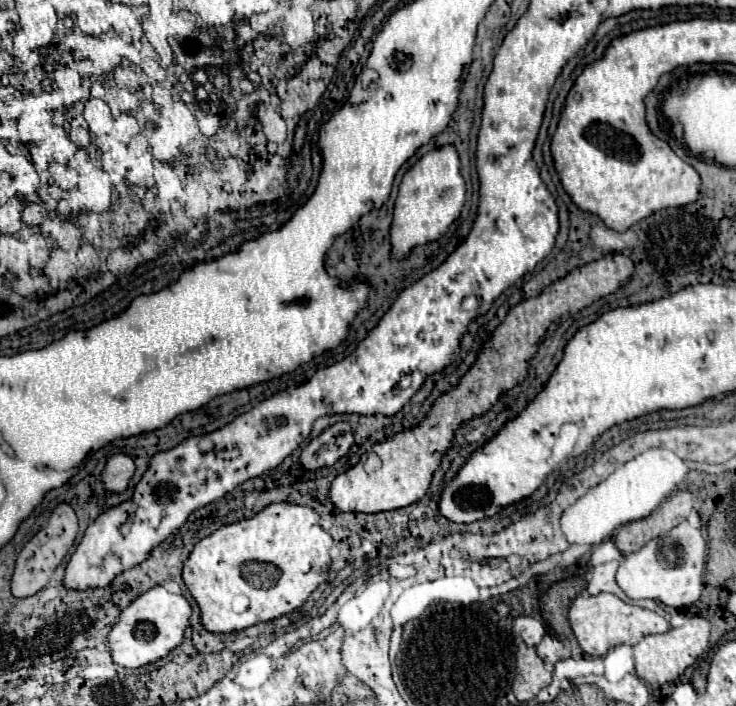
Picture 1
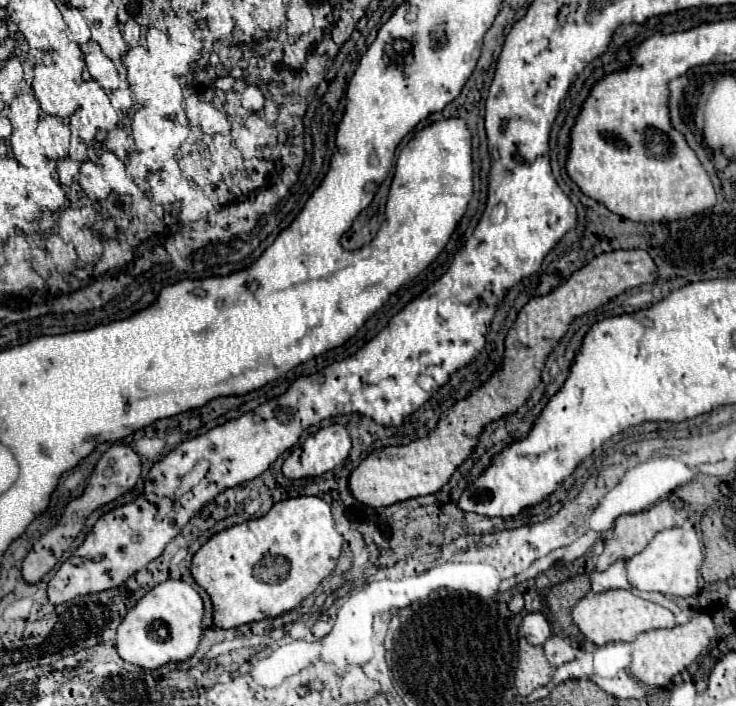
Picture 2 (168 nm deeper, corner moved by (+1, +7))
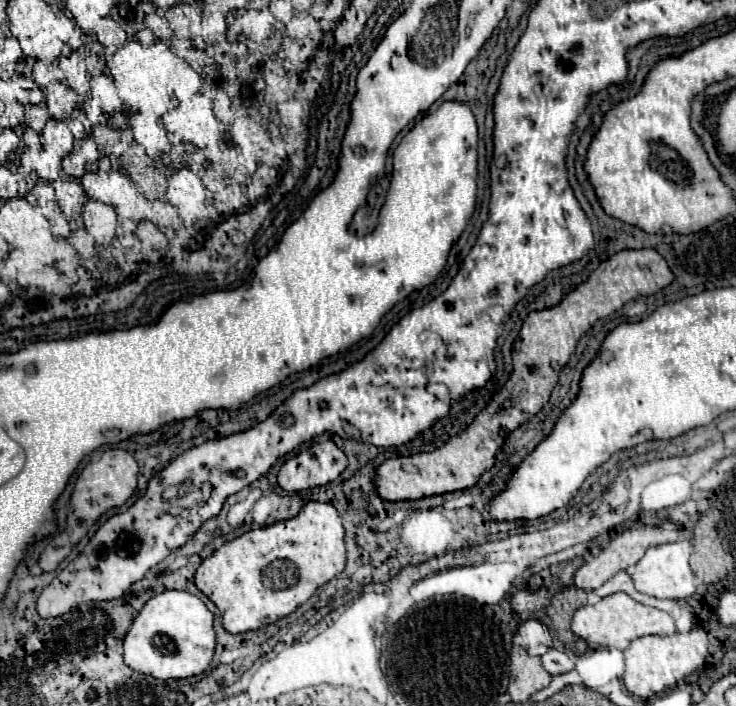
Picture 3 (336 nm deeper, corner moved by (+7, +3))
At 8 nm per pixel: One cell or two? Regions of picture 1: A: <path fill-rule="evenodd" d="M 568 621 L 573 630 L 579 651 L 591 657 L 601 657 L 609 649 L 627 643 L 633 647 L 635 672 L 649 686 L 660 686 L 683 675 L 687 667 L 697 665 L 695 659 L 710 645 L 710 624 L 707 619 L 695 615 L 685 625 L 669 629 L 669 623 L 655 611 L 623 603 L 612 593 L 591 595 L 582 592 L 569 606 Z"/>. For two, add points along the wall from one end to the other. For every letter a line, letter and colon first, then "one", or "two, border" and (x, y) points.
A: two, border (669, 629), (660, 633), (646, 634), (635, 645)

